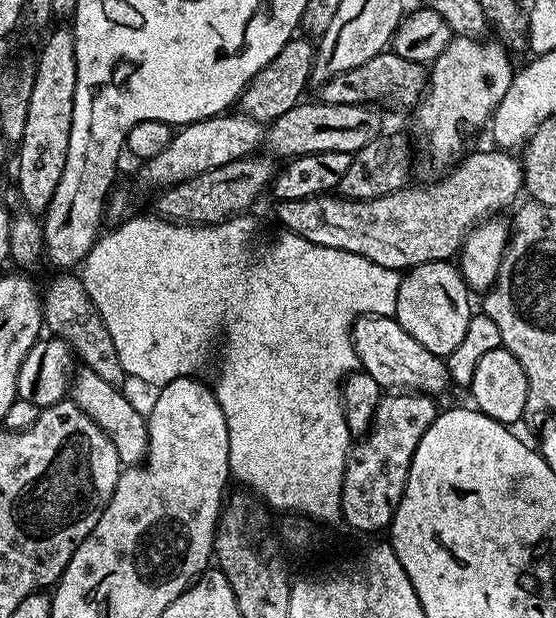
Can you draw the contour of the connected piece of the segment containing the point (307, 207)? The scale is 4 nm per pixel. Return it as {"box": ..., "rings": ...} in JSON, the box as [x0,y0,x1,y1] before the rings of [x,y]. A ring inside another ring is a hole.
{"box":[275,151,524,270],"rings":[[[473,151],[465,155],[464,159],[445,175],[449,175],[445,180],[440,180],[437,184],[428,184],[425,188],[405,186],[397,192],[373,200],[346,200],[339,194],[282,200],[275,205],[276,216],[284,223],[283,227],[287,231],[306,238],[306,242],[330,246],[334,250],[350,250],[354,254],[362,254],[362,258],[370,258],[370,262],[378,262],[378,266],[407,270],[426,262],[451,261],[463,249],[472,229],[500,214],[503,208],[511,209],[517,203],[516,195],[524,188],[523,163],[517,157],[515,160],[512,157],[515,155],[507,151],[491,151]]]}

